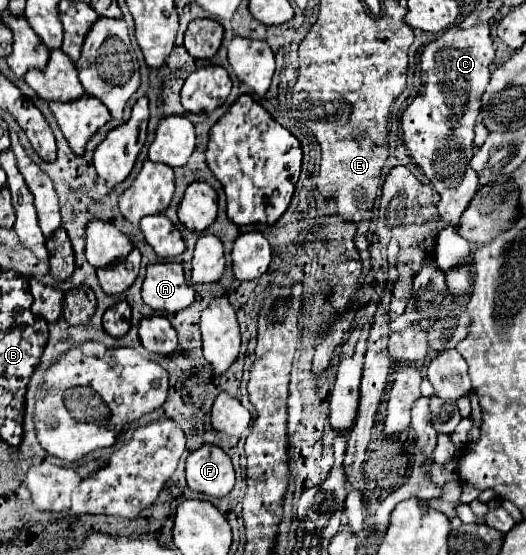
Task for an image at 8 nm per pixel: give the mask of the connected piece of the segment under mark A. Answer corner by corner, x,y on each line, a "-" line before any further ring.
148,264
142,298
154,310
178,312
194,302
194,288
186,284
182,264

